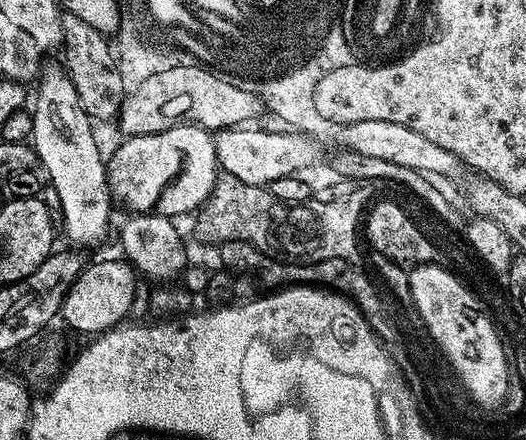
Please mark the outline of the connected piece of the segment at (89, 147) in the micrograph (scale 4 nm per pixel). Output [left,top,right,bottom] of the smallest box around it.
[30,65,112,248]

